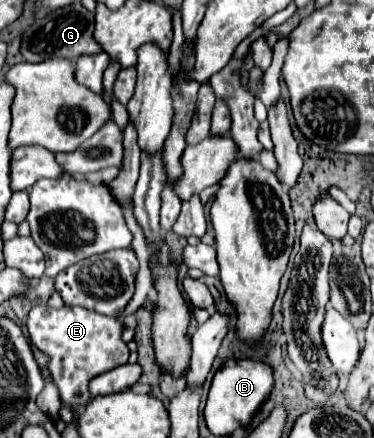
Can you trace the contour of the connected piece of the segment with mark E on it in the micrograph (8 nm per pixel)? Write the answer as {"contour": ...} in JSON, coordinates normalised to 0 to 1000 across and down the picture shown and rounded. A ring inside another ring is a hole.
{"contour":[[[104,696],[78,710],[72,756],[83,779],[131,815],[131,852],[163,897],[168,925],[233,925],[243,916],[238,870],[265,852],[334,833],[345,820],[340,783],[329,779],[329,737],[307,724],[281,724],[227,701],[168,696],[163,705],[131,705]]]}

